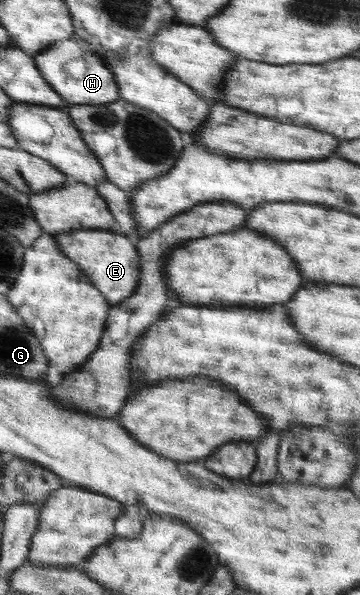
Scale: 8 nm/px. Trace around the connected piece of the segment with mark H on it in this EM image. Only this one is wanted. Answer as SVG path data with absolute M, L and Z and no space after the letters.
M73 37L61 40L32 56L45 80L64 97L67 104L107 104L120 99L120 87L115 73L104 63L101 56L81 39Z

